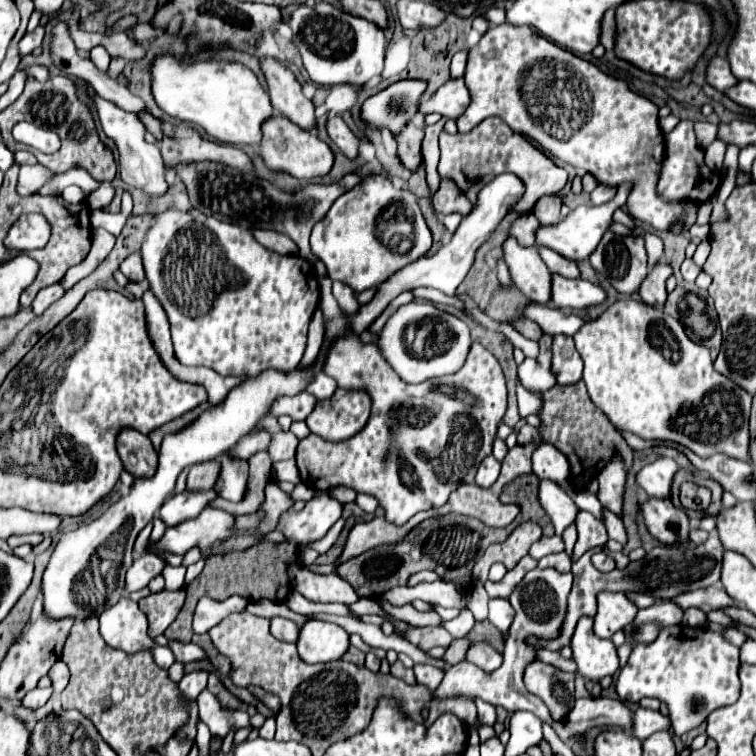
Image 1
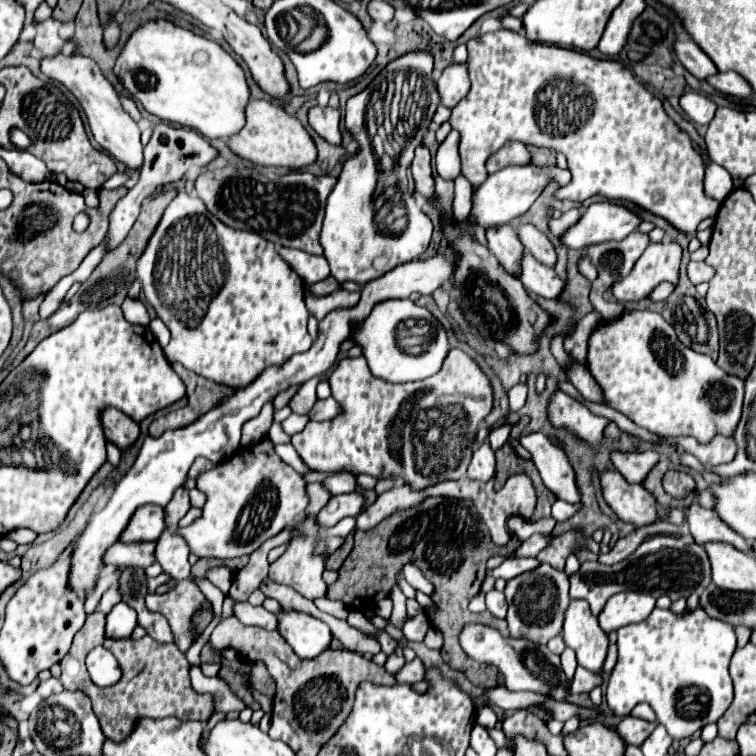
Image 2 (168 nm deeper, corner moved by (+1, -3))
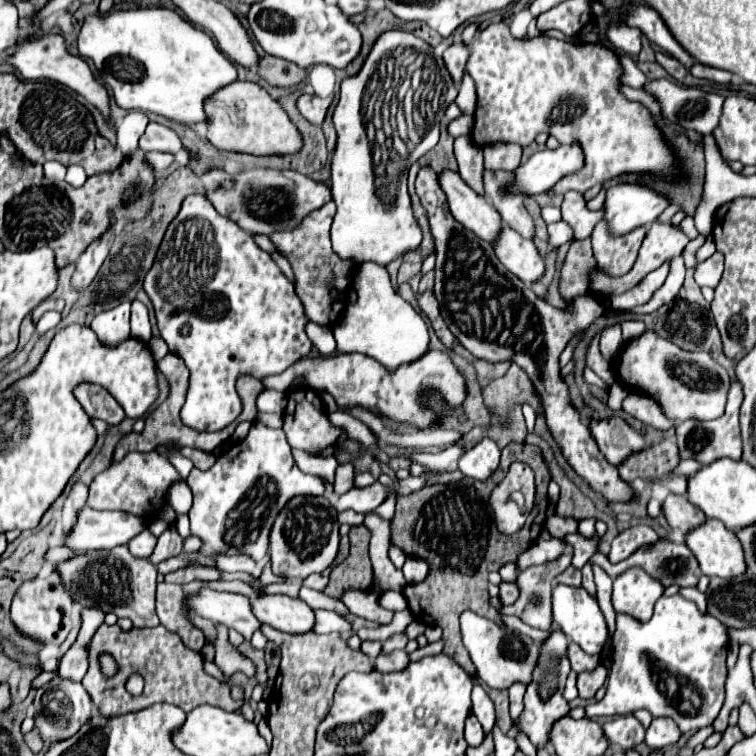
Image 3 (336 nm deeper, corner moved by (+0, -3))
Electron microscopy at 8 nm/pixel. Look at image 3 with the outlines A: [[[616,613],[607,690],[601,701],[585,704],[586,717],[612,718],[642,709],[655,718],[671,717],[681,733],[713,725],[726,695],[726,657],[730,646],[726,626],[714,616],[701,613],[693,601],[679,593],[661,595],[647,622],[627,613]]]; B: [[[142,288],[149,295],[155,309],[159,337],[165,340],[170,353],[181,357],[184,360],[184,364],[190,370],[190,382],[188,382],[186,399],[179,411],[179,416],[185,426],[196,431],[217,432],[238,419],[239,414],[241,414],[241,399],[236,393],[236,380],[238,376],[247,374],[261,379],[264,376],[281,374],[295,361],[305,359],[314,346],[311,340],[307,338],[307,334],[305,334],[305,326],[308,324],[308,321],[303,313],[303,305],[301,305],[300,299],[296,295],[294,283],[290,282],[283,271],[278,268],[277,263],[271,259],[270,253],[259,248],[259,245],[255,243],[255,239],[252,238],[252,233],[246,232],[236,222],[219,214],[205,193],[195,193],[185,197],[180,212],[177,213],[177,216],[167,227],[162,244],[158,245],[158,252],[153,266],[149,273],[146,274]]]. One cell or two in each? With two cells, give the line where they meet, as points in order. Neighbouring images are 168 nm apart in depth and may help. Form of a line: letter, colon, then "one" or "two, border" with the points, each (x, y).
A: one
B: one

